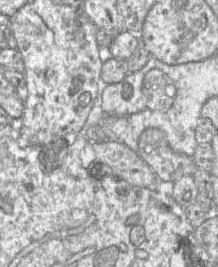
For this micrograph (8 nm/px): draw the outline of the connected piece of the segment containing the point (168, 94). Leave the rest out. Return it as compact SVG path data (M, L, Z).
M152 69L144 76L142 92L146 98L146 109L165 112L174 102L176 87L165 73Z

